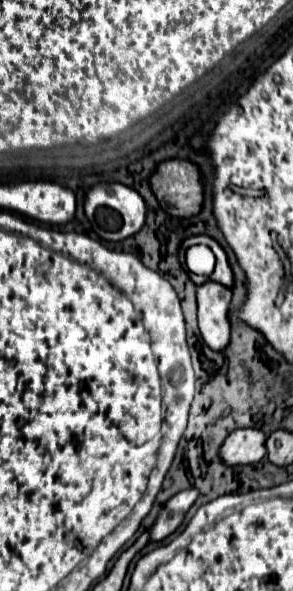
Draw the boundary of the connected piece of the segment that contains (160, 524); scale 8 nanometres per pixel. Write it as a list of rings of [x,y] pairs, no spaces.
[[[189,488],[189,490],[183,490],[183,492],[175,494],[163,506],[163,512],[157,516],[155,524],[151,526],[151,534],[149,534],[151,542],[161,542],[169,534],[173,534],[181,526],[187,510],[193,506],[193,502],[197,500],[197,496],[199,496],[199,492],[195,488]]]

